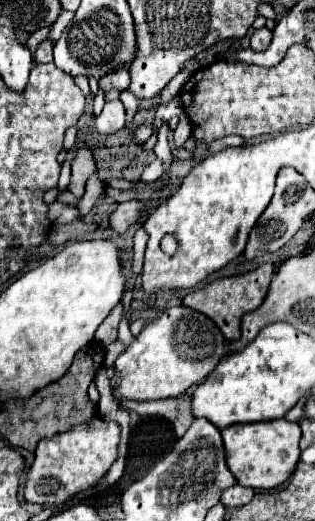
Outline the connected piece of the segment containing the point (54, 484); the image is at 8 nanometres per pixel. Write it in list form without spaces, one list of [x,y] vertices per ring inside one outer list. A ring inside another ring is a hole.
[[[99,415],[93,421],[71,427],[65,433],[53,435],[51,439],[41,439],[35,449],[35,461],[29,469],[25,485],[25,501],[39,505],[57,505],[69,499],[71,495],[93,487],[111,467],[117,457],[119,445],[119,425],[107,423]]]

